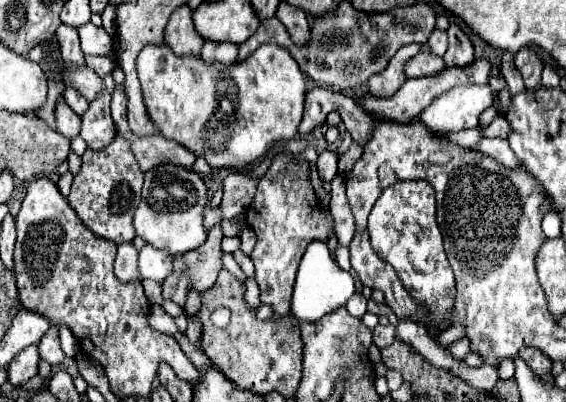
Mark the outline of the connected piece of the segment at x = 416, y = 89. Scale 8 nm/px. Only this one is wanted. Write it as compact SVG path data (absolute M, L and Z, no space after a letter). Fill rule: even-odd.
M481 58L481 60L475 60L471 66L465 66L465 68L445 68L443 74L433 74L433 76L427 76L427 78L409 78L403 82L403 86L391 96L391 98L373 98L373 96L365 96L365 98L355 98L359 106L363 106L365 110L373 112L377 118L383 118L383 120L397 120L397 122L411 122L419 116L419 112L429 106L433 102L435 96L443 94L445 90L453 88L453 86L459 86L459 84L487 84L489 82L489 76L491 76L491 62Z

